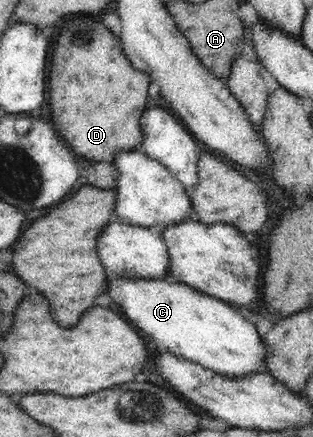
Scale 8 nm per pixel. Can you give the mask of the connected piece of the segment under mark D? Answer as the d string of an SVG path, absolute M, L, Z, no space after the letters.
M93 23L87 43L75 45L69 31L61 33L51 51L49 109L55 127L75 154L91 163L112 161L117 150L142 145L141 113L145 111L150 75L133 69L117 37L101 23Z

